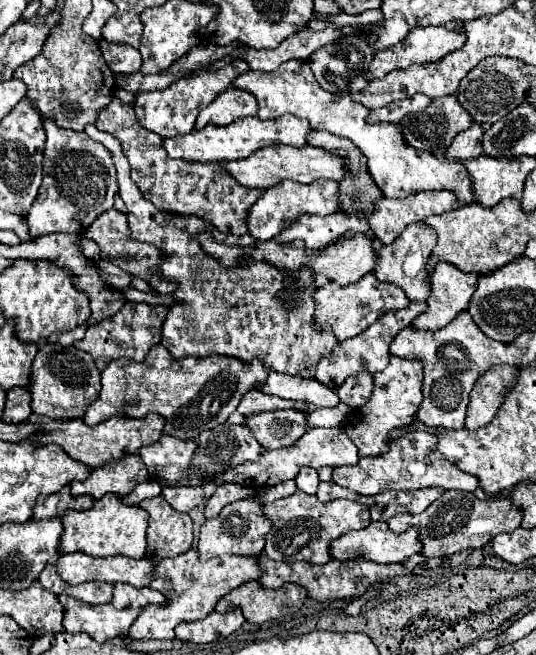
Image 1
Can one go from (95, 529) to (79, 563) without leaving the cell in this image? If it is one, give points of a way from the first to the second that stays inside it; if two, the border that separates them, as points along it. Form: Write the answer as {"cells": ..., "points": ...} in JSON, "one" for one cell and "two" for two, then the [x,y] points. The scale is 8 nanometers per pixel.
{"cells":"two","points":[[58,553],[75,553],[76,551],[81,551],[89,554],[89,556],[92,557],[115,557],[116,555],[121,555],[135,560],[146,559]]}

